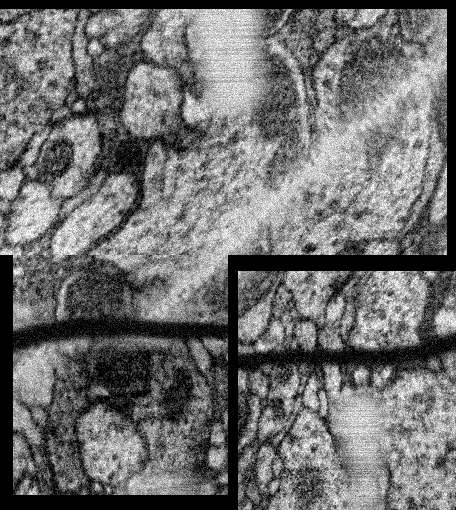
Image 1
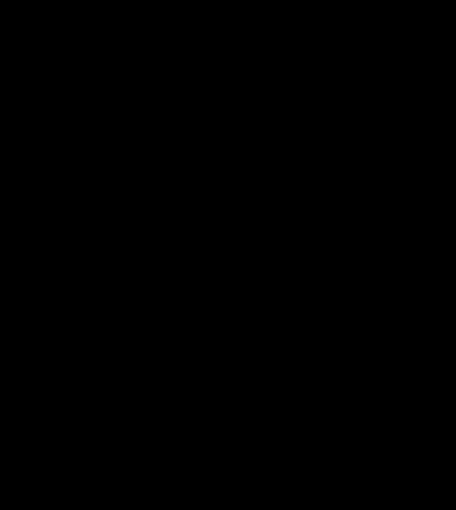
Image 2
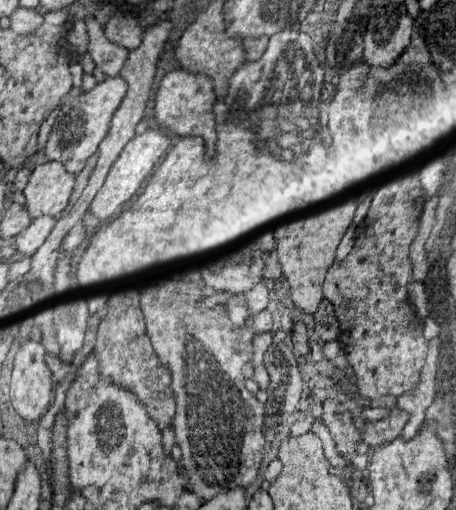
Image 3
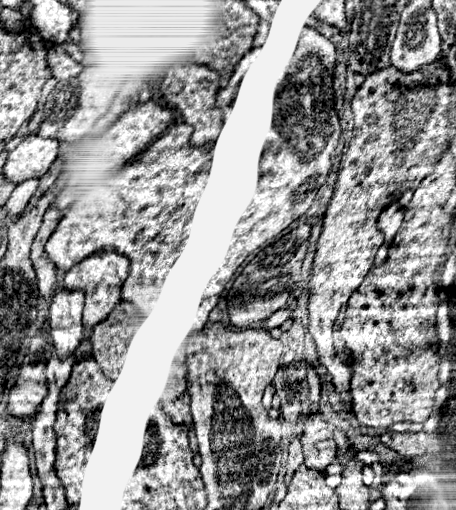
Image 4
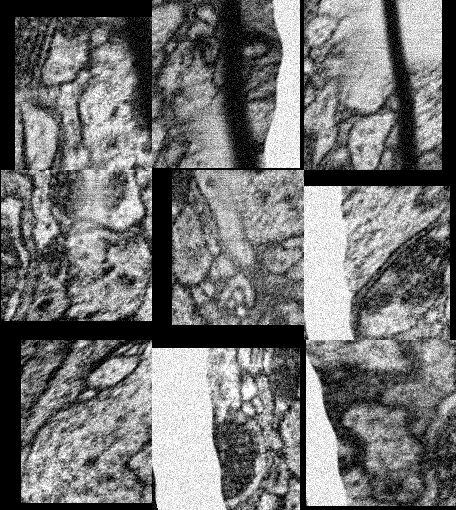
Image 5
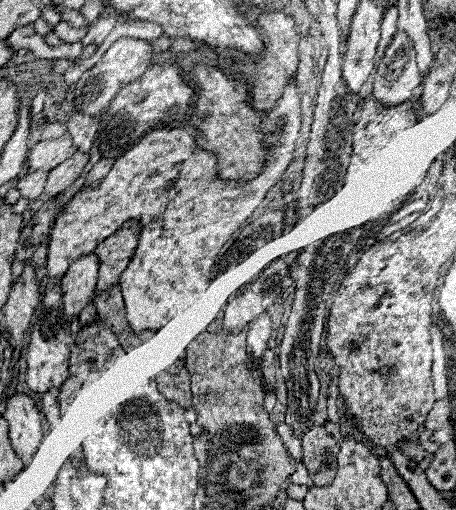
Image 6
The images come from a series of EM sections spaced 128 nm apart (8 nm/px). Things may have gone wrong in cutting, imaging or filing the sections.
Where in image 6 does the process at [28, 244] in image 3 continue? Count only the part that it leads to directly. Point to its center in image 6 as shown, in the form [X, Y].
[65, 175]

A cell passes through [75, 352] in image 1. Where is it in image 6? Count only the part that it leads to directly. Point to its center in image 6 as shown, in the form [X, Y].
[79, 285]

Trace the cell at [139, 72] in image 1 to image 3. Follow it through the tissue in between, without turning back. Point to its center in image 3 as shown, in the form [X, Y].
[185, 104]

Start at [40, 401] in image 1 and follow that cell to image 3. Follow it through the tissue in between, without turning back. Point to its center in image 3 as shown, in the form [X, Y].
[31, 388]

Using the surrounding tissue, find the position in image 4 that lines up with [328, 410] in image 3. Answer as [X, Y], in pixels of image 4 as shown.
[332, 425]

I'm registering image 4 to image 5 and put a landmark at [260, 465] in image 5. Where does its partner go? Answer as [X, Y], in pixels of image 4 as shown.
[279, 462]

